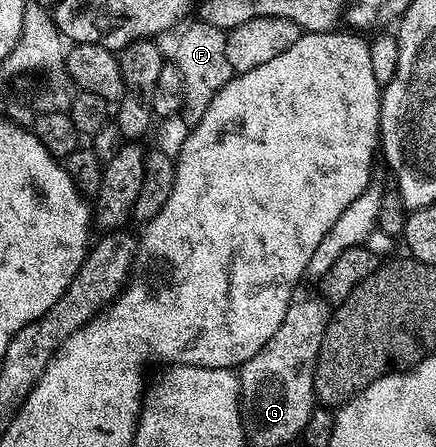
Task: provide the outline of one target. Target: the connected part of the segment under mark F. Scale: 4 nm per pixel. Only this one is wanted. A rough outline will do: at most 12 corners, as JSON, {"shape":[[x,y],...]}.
{"shape":[[180,29],[183,115],[192,126],[235,73],[226,29]]}

